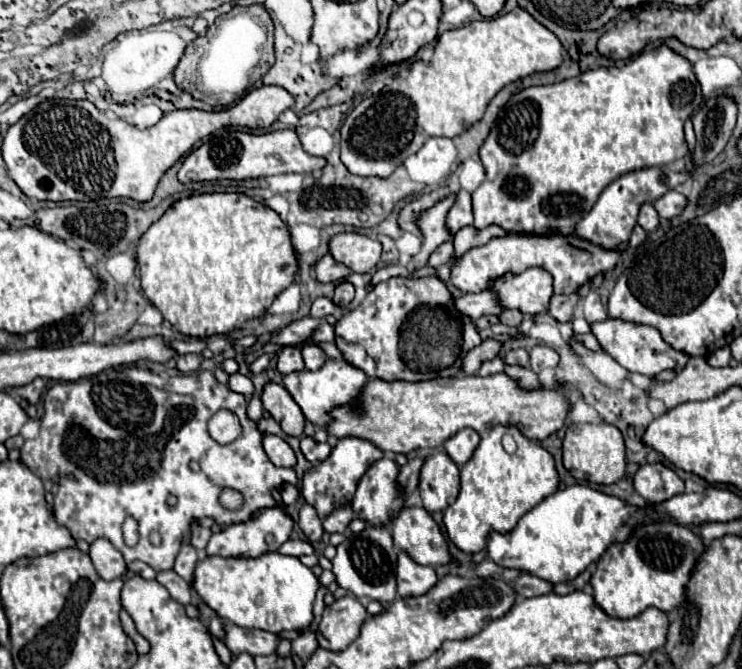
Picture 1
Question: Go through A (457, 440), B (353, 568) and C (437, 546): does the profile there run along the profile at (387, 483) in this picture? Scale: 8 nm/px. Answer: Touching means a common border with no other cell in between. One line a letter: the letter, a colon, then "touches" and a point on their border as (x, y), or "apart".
A: apart
B: touches (377, 525)
C: touches (400, 509)

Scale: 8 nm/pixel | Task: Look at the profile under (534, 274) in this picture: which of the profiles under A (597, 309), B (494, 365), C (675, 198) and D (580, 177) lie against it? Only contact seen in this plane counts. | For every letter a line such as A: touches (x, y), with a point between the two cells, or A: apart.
A: apart
B: apart
C: apart
D: apart

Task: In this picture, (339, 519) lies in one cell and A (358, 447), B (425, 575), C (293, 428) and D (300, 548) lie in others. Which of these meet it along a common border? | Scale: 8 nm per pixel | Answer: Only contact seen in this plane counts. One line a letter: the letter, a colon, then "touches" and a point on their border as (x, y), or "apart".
A: touches (337, 508)
B: apart
C: apart
D: apart

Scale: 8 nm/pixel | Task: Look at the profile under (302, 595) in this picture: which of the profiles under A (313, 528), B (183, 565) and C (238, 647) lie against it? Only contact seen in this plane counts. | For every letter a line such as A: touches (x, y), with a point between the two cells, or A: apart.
A: apart
B: touches (193, 571)
C: touches (250, 628)

